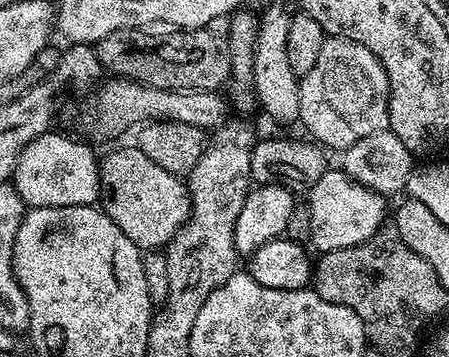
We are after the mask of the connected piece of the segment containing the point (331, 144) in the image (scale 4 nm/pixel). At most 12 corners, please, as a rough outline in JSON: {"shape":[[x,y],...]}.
{"shape":[[326,36],[300,78],[300,124],[326,150],[389,129],[367,47]]}

